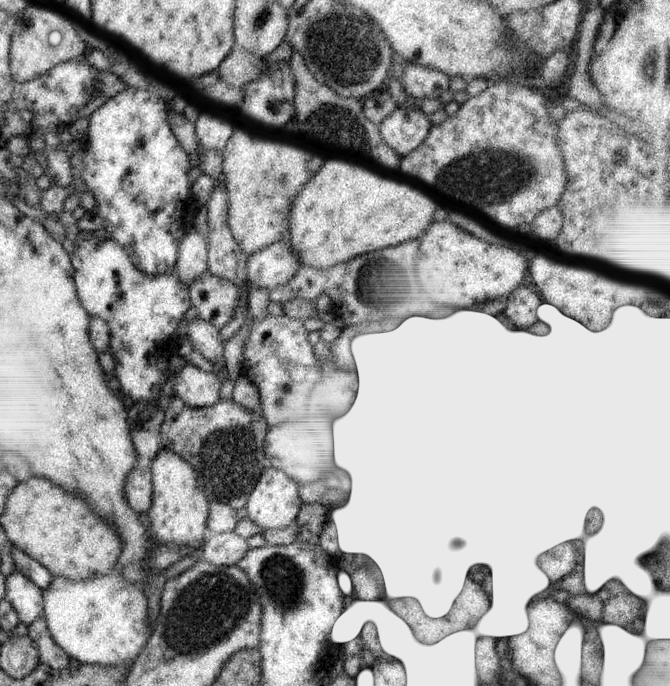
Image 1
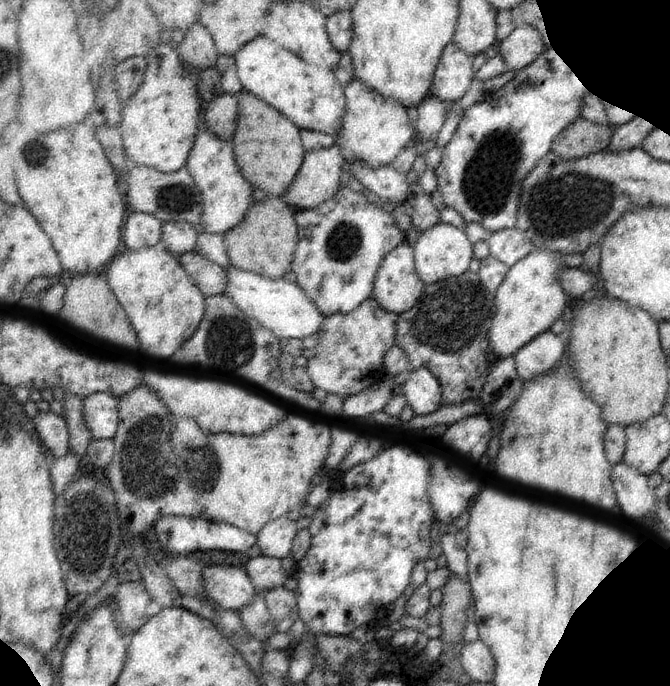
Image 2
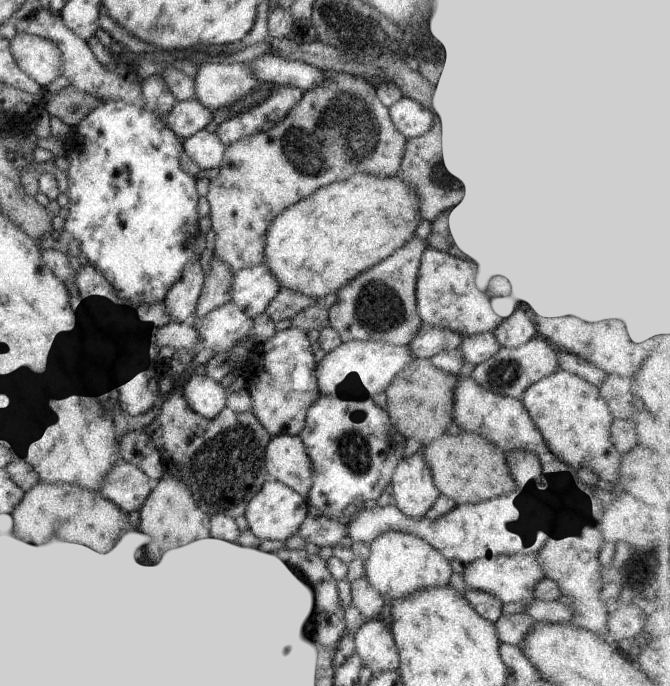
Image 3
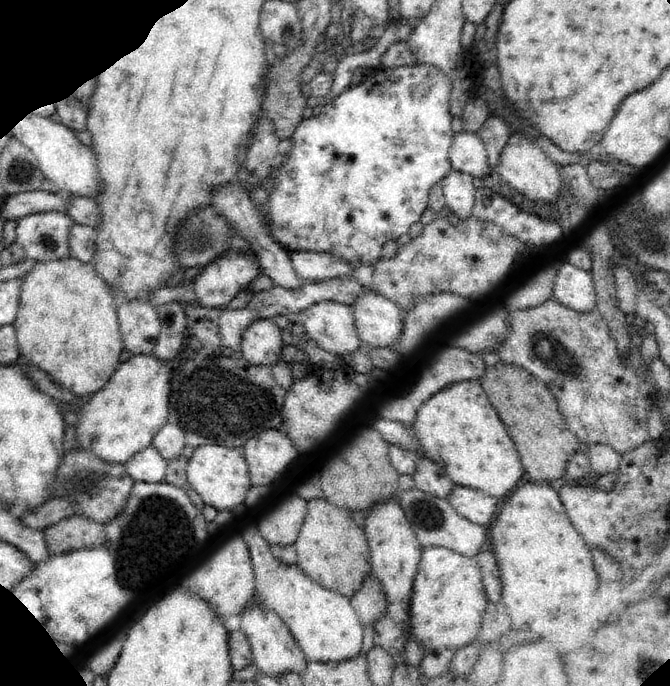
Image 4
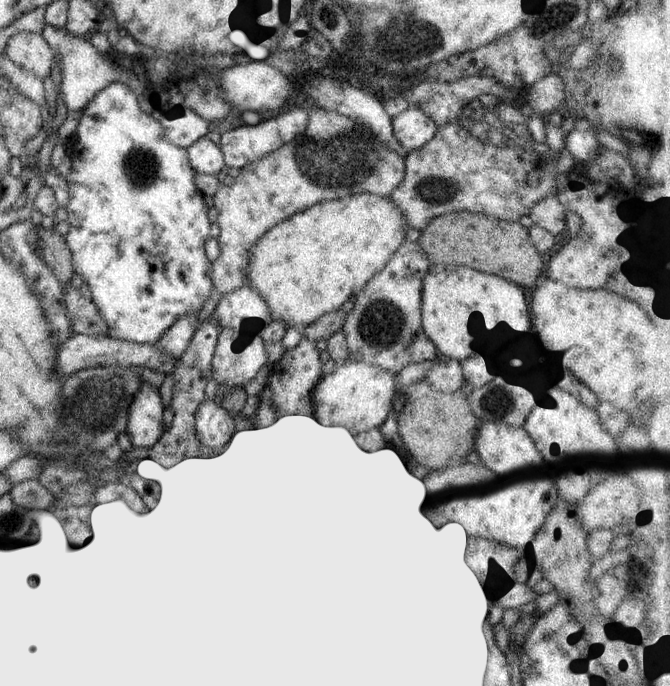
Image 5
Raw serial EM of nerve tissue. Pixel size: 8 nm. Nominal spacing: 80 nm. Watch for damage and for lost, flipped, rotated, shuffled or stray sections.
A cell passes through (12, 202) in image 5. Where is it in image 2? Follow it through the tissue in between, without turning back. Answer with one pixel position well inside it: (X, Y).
(476, 658)

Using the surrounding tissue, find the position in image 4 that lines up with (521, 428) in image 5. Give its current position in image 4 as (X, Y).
(421, 547)

